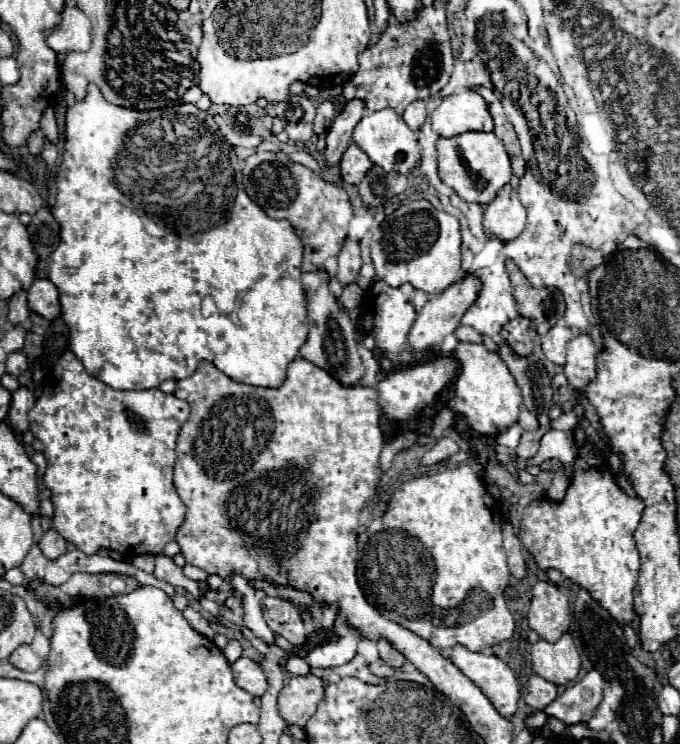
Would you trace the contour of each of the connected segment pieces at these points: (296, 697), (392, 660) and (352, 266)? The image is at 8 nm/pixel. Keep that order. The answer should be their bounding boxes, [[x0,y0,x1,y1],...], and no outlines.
[[279,674,323,726],[377,638,405,668],[337,240,361,286]]

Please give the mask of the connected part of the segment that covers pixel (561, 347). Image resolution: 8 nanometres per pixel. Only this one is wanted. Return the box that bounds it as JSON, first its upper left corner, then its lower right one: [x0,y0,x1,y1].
[541,324,575,366]

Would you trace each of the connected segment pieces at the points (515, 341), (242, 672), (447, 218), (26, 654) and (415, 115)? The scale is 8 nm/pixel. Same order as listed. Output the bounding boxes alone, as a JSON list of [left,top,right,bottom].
[[501,316,533,356],[233,658,269,696],[371,200,461,294],[9,644,43,672],[403,100,425,130]]

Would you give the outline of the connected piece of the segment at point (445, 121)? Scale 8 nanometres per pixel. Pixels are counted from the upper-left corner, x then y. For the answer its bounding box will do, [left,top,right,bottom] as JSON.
[431,88,493,138]

